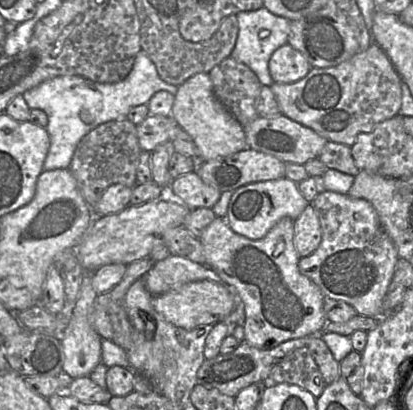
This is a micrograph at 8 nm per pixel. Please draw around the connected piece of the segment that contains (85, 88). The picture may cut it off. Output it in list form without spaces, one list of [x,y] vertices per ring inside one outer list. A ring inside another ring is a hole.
[[[142,49],[137,53],[132,70],[123,80],[116,83],[98,83],[77,75],[57,76],[23,93],[30,109],[43,110],[48,117],[46,130],[50,137],[50,148],[43,164],[43,171],[68,169],[73,154],[81,139],[99,125],[108,121],[125,119],[130,109],[146,104],[158,91],[166,90],[173,96],[178,86],[163,81],[156,66]],[[88,110],[93,121],[84,123],[80,112]]]

